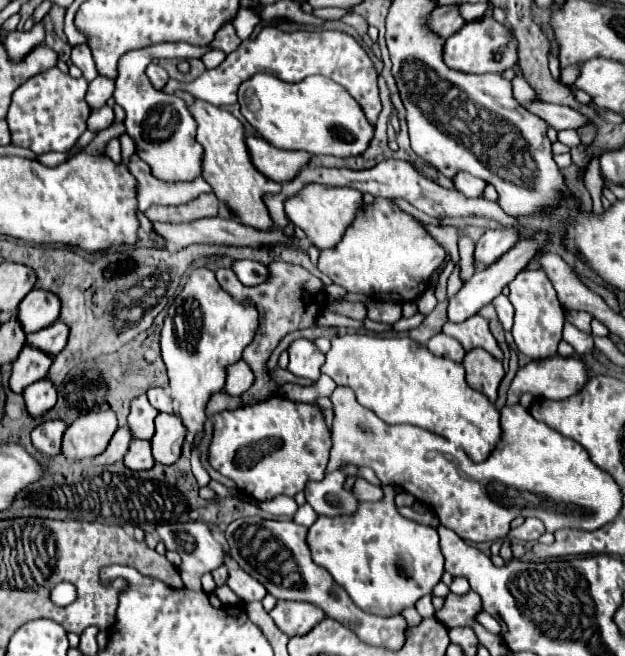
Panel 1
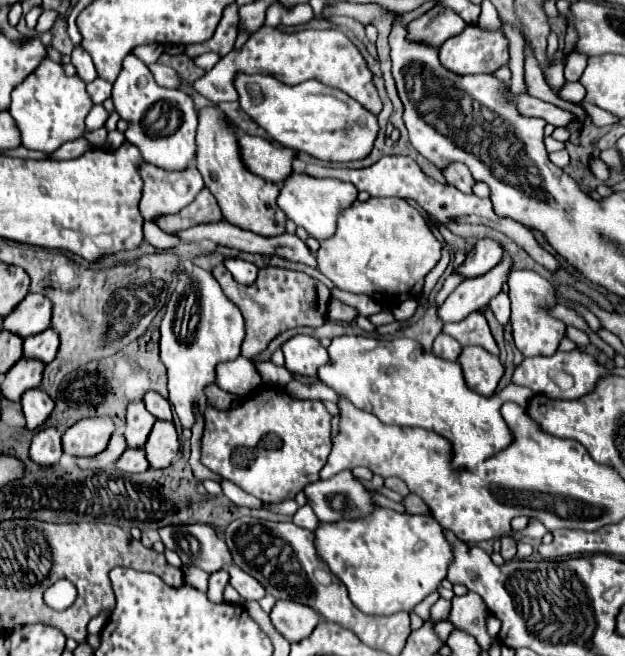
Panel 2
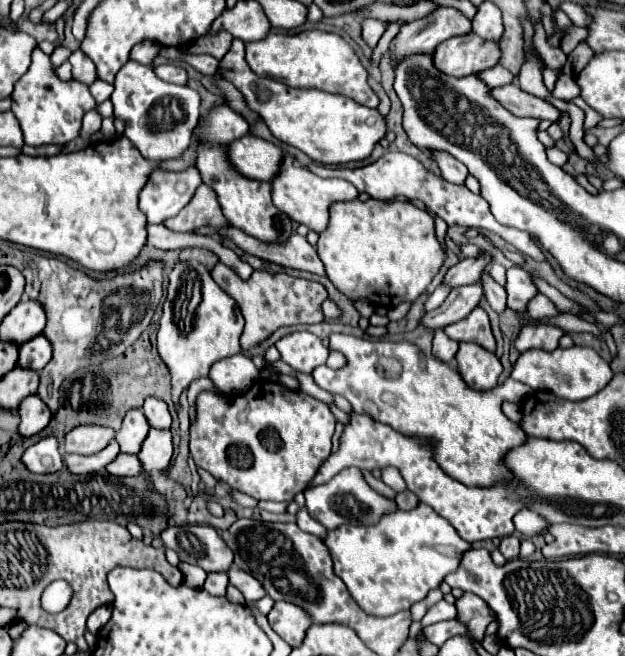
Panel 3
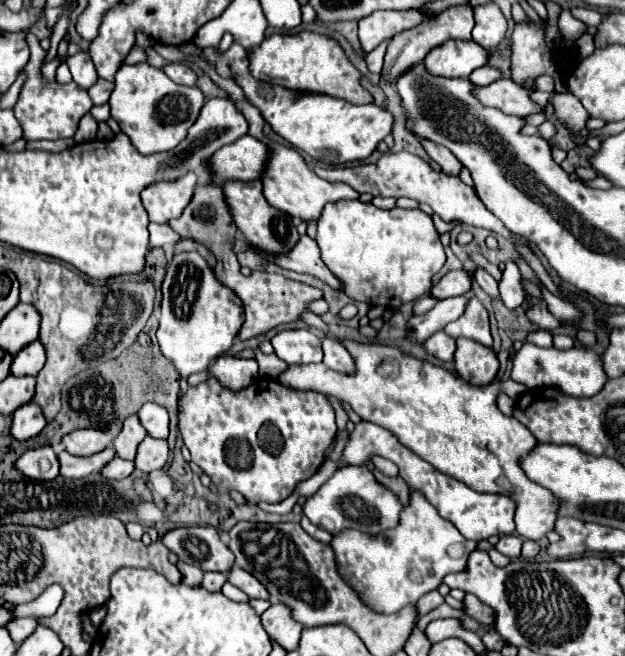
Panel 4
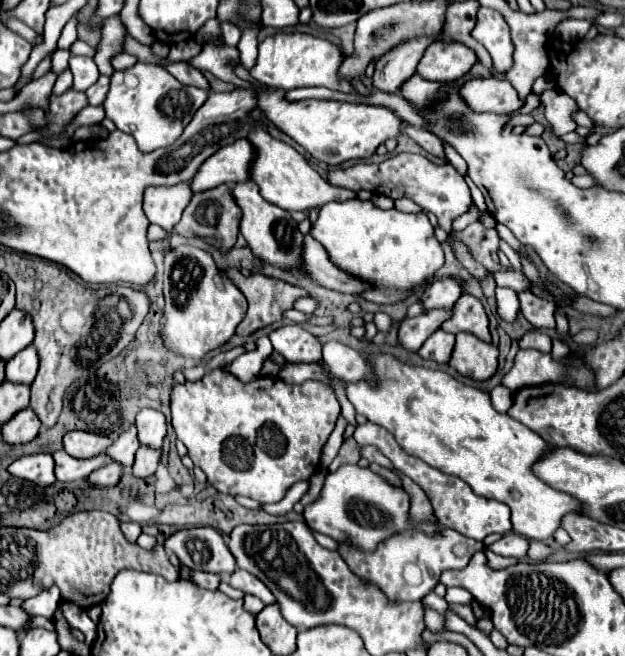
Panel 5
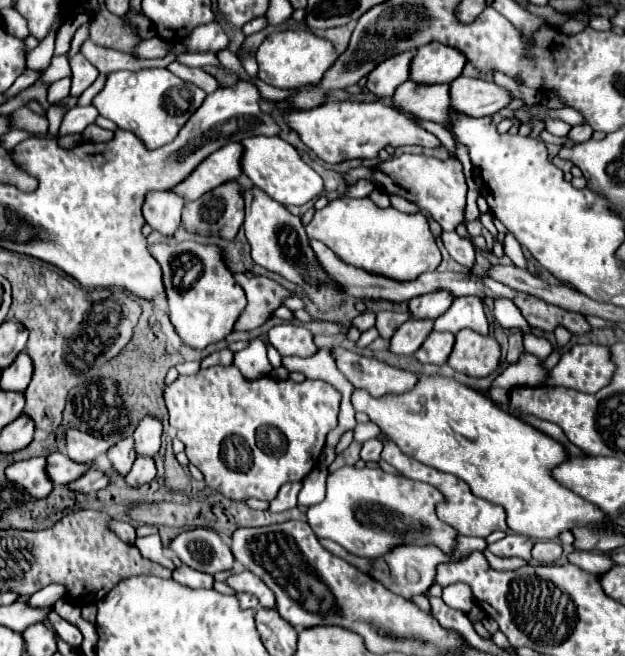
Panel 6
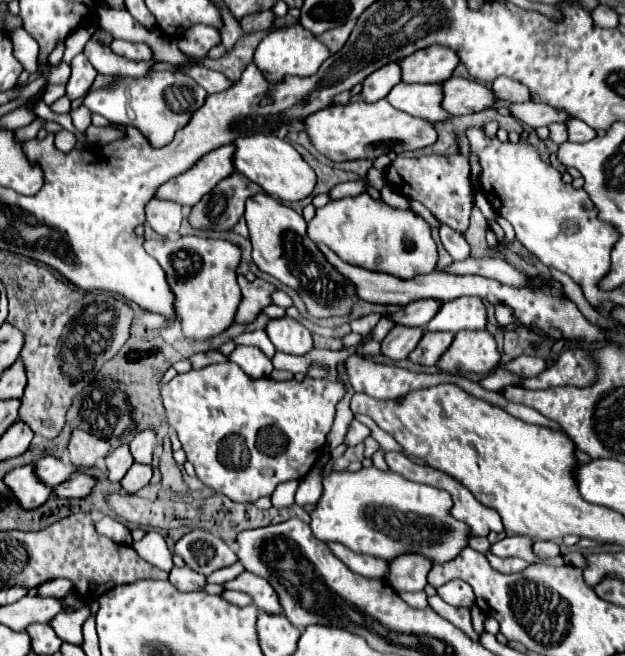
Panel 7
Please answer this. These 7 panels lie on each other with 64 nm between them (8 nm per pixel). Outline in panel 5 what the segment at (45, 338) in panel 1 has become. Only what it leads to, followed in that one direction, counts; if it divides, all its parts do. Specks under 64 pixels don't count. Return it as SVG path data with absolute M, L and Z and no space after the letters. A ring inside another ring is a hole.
M32 346L18 352L8 364L6 364L6 382L12 384L24 384L30 386L34 376L38 372L38 356Z

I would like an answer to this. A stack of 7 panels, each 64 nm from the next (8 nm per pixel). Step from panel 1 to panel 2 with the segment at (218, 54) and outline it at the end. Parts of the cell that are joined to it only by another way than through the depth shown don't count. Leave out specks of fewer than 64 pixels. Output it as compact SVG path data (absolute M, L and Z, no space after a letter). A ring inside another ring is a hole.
M210 52L210 54L202 54L202 56L194 58L194 64L196 64L198 68L202 68L204 72L208 72L208 70L212 70L212 68L216 66L218 60L220 60L220 56L214 54L214 52Z

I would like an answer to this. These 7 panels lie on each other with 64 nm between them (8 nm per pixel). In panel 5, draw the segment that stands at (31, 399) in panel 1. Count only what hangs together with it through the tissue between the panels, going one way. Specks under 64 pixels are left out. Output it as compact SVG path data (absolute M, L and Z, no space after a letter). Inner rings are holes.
M24 408L2 426L2 440L10 446L26 444L36 438L38 428L40 428L40 420L36 420L36 414L30 408Z

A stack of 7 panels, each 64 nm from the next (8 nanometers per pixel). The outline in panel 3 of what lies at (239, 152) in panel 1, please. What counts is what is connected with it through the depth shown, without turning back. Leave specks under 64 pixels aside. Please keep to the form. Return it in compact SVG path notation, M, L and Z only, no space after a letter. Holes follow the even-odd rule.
M200 148L198 152L198 162L196 162L202 180L214 188L214 192L218 194L218 202L222 206L224 216L228 218L228 222L236 228L240 228L242 232L246 232L248 236L268 242L268 244L282 244L284 240L288 240L292 236L292 220L286 218L284 212L280 212L274 204L270 204L270 182L258 182L258 180L246 180L244 176L240 176L226 158L226 150L224 148Z

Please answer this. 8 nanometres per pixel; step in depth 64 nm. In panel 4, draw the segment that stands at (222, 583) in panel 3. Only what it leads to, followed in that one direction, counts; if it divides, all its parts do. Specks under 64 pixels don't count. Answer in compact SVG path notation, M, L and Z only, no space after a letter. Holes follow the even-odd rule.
M204 572L204 578L202 578L202 588L210 590L210 592L220 592L222 584L226 582L226 574L220 574L220 572Z

